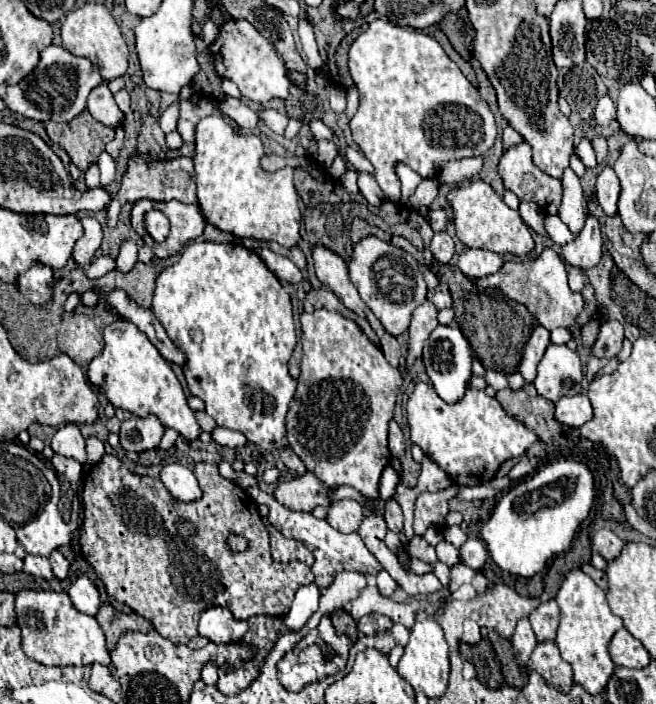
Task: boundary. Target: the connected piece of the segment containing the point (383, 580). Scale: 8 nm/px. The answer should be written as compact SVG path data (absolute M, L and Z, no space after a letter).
M384 569L376 575L376 579L378 579L378 591L384 597L392 597L396 593L396 589L400 589L400 585L396 583L396 579L392 579Z

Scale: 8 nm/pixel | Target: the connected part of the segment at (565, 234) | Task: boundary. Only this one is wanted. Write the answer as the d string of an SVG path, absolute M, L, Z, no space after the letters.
M546 215L544 217L544 229L546 229L546 235L556 243L556 245L566 245L574 239L572 231L560 221L558 215Z

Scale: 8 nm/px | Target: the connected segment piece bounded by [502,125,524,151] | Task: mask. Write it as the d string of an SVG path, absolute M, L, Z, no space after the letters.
M510 125L508 127L504 127L504 131L502 131L502 143L504 143L504 151L506 149L510 149L510 147L514 147L514 145L518 145L518 143L522 143L524 139L522 139L522 135L518 133L518 131L514 131Z

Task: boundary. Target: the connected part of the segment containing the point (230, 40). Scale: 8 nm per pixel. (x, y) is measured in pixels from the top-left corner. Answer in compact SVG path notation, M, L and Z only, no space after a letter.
M248 21L224 23L220 27L220 35L212 49L216 49L214 57L216 57L218 75L232 79L246 99L252 99L256 103L268 103L274 97L280 97L280 99L288 97L290 81L286 77L284 59Z

